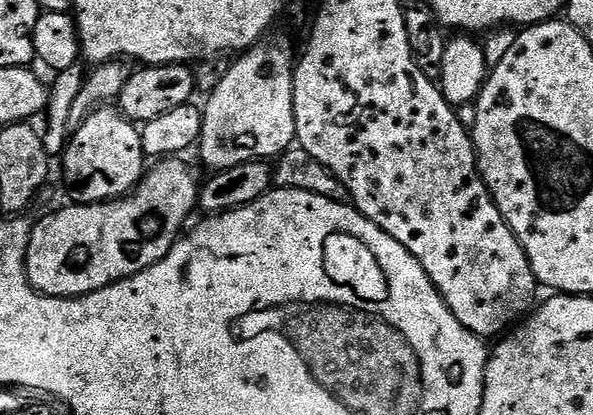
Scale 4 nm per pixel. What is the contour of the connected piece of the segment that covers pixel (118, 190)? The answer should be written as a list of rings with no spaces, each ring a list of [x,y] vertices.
[[[116,105],[98,106],[76,132],[66,141],[63,151],[65,180],[70,199],[77,204],[90,202],[111,202],[115,198],[124,198],[132,190],[136,190],[141,179],[147,173],[147,159],[143,152],[140,129],[130,122]]]

